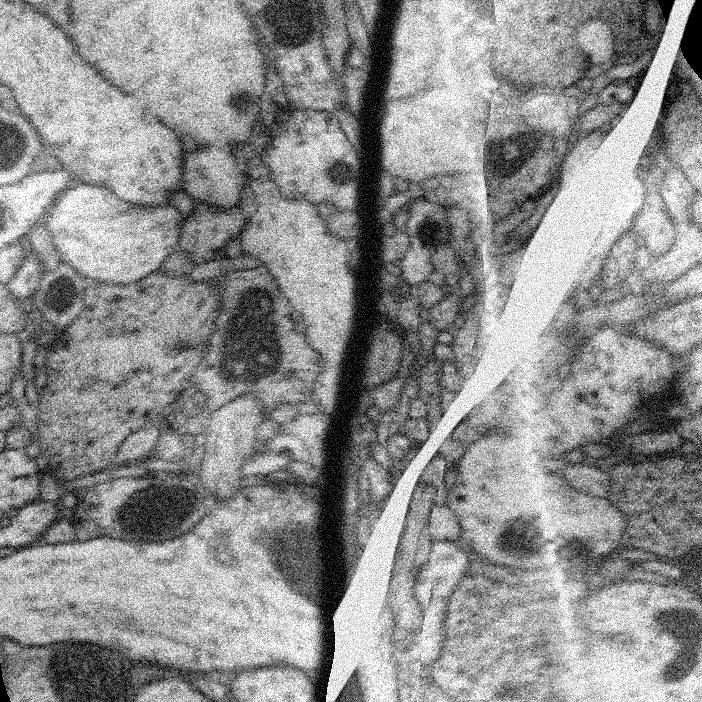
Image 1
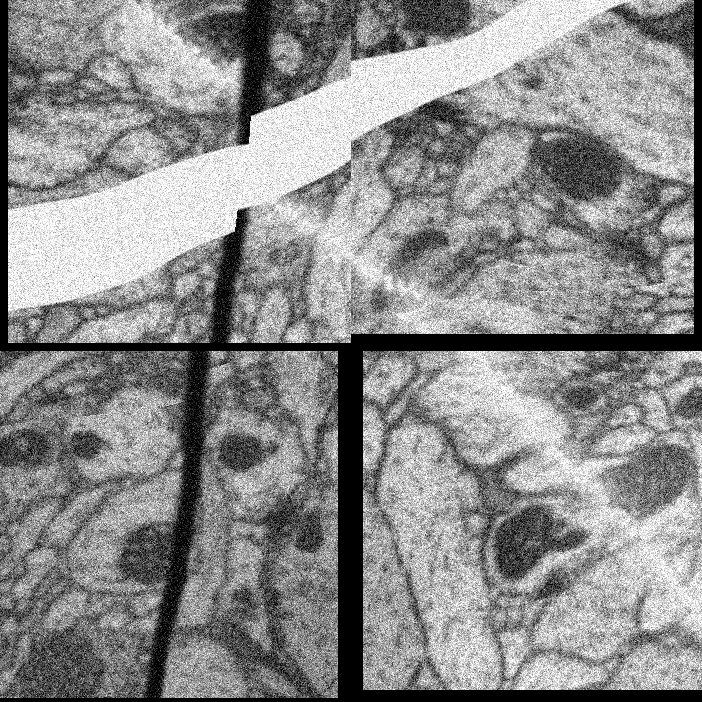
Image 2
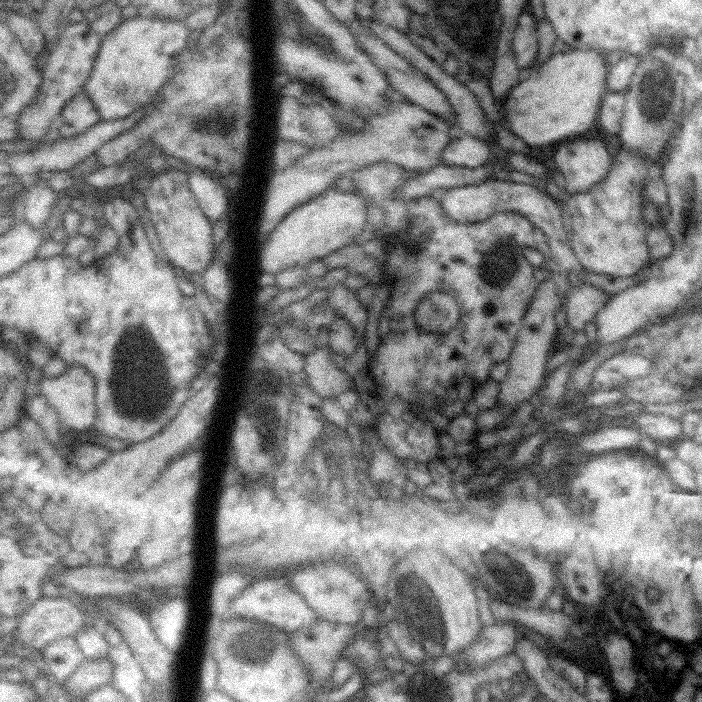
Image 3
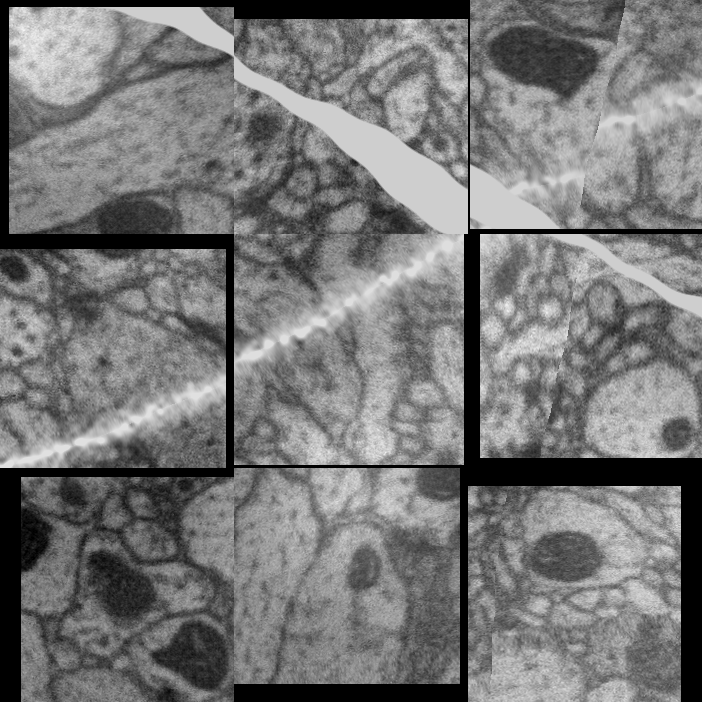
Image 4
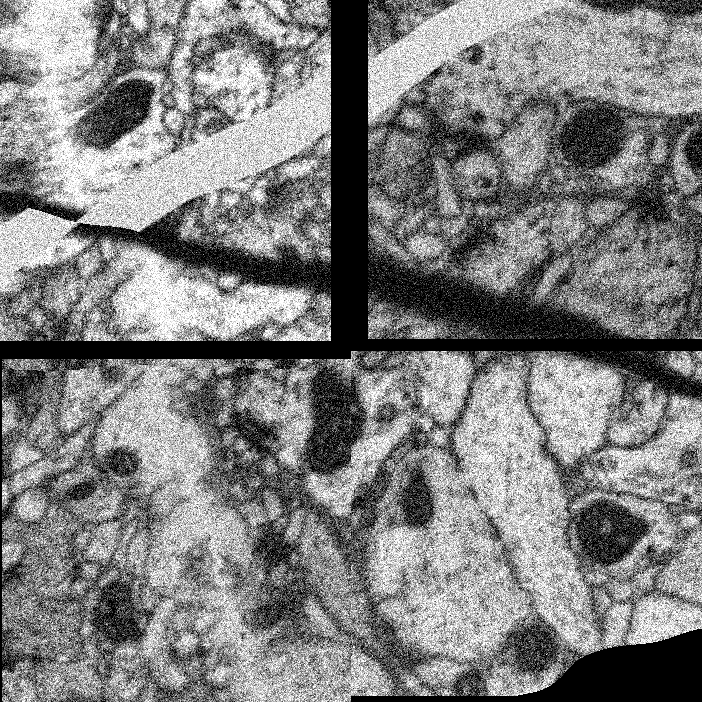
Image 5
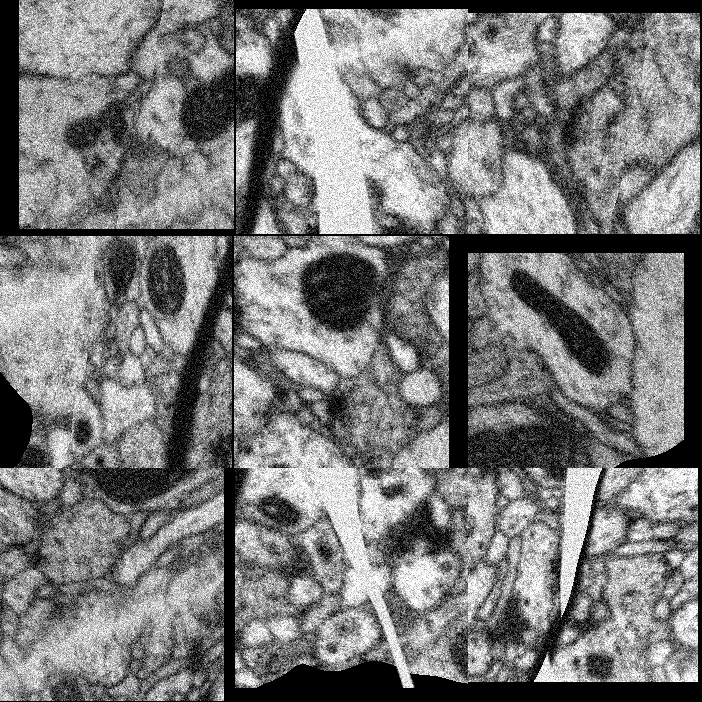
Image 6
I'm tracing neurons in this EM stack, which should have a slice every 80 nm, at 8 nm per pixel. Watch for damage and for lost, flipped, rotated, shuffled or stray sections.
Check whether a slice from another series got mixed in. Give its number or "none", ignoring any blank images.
3

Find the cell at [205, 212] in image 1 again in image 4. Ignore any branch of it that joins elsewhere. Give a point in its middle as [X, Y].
[301, 439]

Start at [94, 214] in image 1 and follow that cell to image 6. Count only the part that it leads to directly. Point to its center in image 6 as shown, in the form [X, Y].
[533, 220]

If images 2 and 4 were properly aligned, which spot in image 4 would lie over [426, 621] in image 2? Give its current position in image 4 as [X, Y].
[271, 672]

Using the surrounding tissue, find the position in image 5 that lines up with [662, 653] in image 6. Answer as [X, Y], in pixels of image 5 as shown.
[259, 184]

